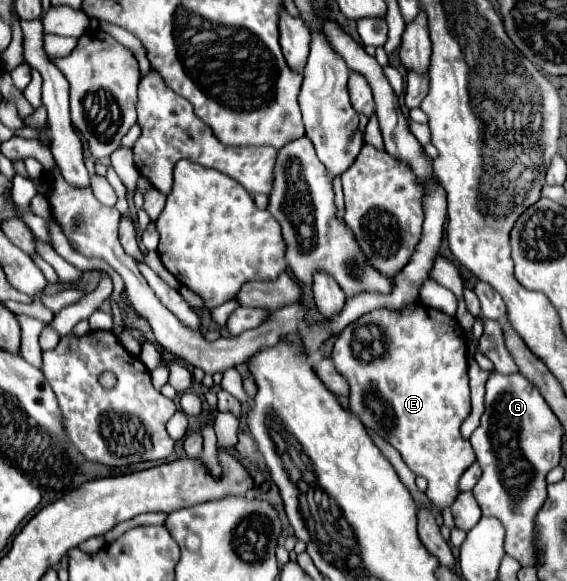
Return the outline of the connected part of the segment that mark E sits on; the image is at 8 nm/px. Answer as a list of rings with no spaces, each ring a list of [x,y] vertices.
[[[407,305],[403,307],[401,311],[393,311],[393,309],[377,309],[377,311],[371,311],[367,313],[365,317],[359,317],[357,321],[353,321],[351,325],[347,325],[339,335],[337,335],[337,341],[335,341],[335,347],[333,347],[333,353],[331,353],[331,359],[335,363],[335,369],[347,379],[349,383],[349,407],[351,411],[361,419],[363,425],[375,429],[387,443],[391,443],[403,457],[403,461],[409,465],[409,469],[415,473],[415,475],[423,475],[427,481],[429,481],[429,487],[427,487],[427,497],[431,503],[435,503],[435,507],[443,509],[443,507],[449,507],[457,495],[459,495],[459,479],[463,475],[463,471],[475,461],[475,453],[473,453],[473,447],[469,445],[467,439],[461,437],[459,433],[459,427],[461,423],[467,419],[467,415],[471,413],[471,401],[469,401],[469,379],[467,379],[467,339],[465,339],[465,333],[459,325],[459,321],[455,317],[449,317],[437,309],[429,309],[425,305]]]

